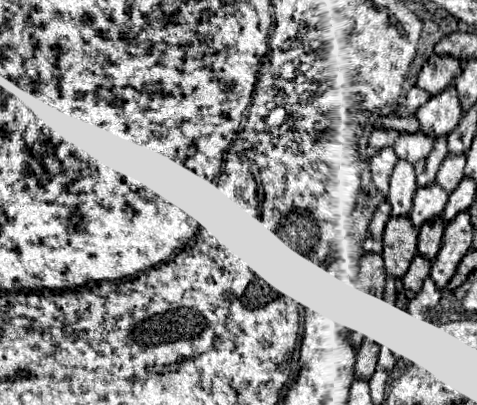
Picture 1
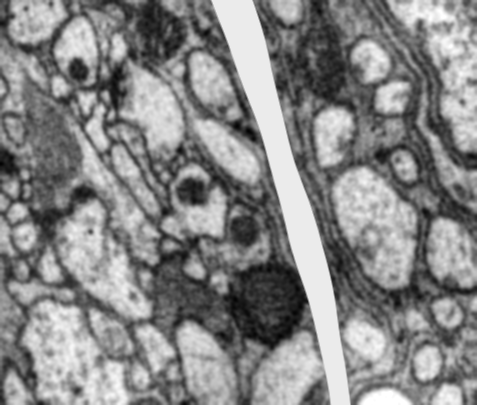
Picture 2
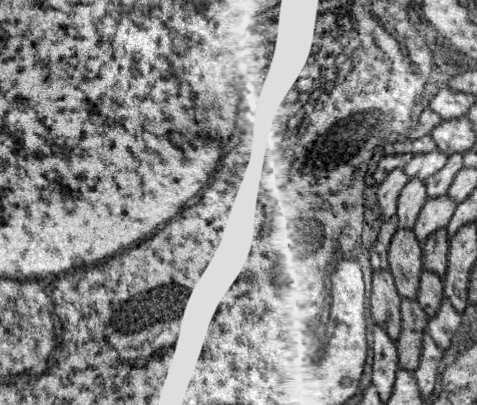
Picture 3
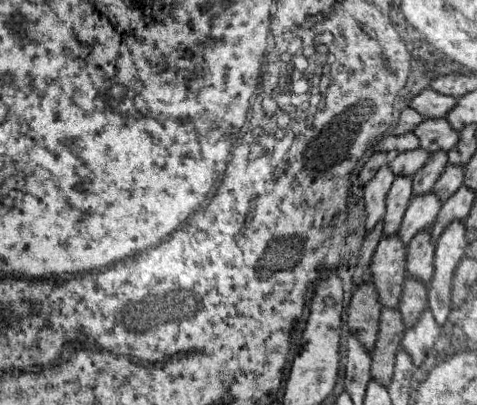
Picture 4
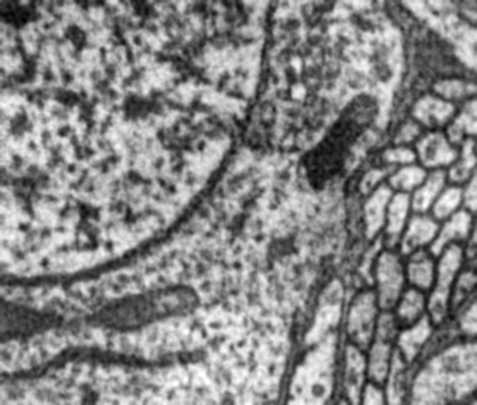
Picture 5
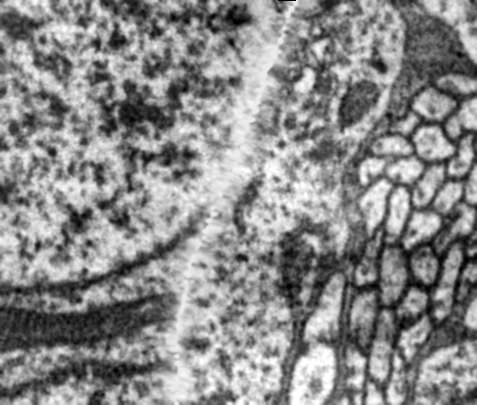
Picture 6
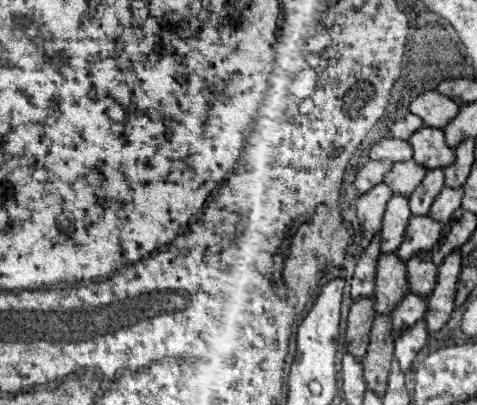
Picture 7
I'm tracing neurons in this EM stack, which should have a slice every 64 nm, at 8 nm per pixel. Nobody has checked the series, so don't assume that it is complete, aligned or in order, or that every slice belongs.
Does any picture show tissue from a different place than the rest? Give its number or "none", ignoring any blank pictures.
2

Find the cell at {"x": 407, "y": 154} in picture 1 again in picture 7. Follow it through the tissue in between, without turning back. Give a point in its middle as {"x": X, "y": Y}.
{"x": 404, "y": 178}

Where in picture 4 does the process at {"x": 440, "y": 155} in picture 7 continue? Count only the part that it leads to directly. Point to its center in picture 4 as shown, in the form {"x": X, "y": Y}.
{"x": 436, "y": 135}

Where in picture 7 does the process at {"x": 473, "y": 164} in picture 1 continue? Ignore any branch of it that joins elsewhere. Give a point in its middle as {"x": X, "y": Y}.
{"x": 475, "y": 201}

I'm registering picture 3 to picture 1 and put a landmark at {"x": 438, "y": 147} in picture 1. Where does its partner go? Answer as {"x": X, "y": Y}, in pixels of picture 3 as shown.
{"x": 453, "y": 156}

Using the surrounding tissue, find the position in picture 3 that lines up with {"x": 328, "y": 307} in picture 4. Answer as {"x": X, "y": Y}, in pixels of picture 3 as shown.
{"x": 349, "y": 300}

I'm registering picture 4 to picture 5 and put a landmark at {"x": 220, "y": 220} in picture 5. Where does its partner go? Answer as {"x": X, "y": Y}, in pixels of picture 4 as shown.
{"x": 220, "y": 227}

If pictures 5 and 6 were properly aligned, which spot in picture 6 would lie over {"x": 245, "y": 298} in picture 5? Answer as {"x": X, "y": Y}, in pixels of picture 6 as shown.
{"x": 247, "y": 287}

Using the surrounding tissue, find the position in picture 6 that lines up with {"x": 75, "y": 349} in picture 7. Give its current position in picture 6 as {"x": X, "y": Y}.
{"x": 75, "y": 351}

